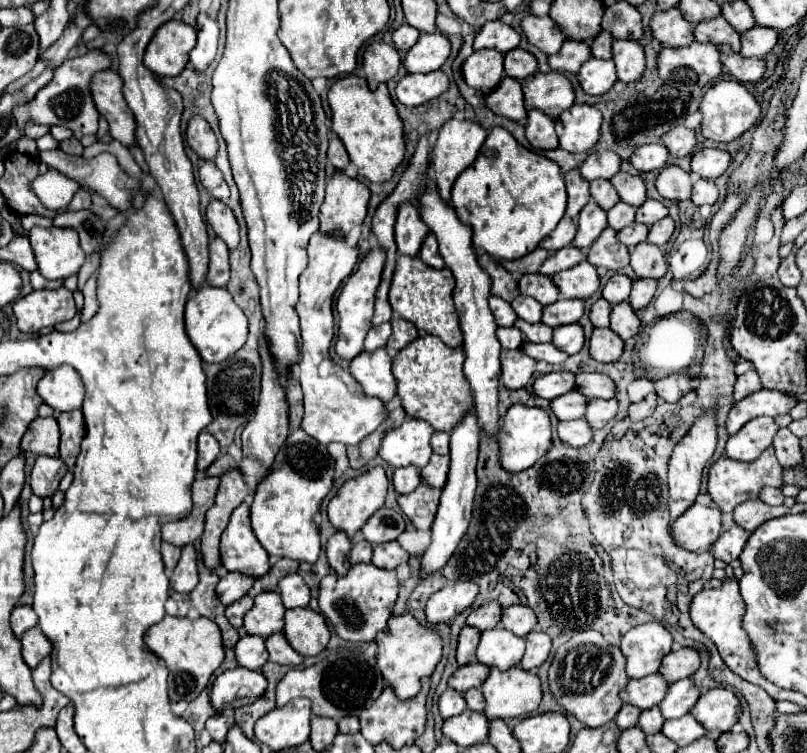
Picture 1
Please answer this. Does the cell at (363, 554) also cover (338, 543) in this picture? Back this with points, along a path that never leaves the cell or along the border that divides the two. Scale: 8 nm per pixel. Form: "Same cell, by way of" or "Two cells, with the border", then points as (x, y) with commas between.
Two cells, with the border (351, 565), (349, 564), (348, 555), (349, 550), (352, 548), (353, 545), (352, 539)

